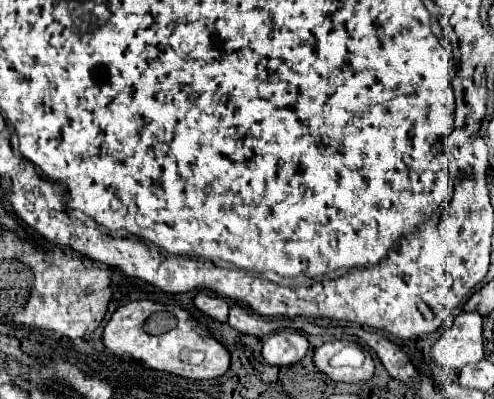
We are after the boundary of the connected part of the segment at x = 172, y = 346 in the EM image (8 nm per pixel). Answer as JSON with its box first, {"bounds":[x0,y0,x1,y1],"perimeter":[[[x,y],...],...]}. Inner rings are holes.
{"bounds":[102,300,230,380],"perimeter":[[[138,300],[120,306],[106,324],[102,340],[116,356],[128,354],[152,370],[170,372],[192,380],[218,378],[230,368],[230,352],[210,334],[206,326],[174,304]]]}

